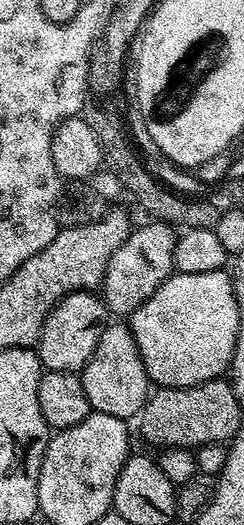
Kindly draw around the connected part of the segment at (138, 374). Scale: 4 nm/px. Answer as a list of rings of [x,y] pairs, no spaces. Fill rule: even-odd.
[[[125,322],[106,323],[103,334],[99,334],[99,342],[91,358],[79,375],[83,382],[83,390],[87,393],[90,409],[111,414],[123,421],[128,421],[129,416],[136,417],[151,395],[151,381],[143,366],[139,346],[128,323]]]

